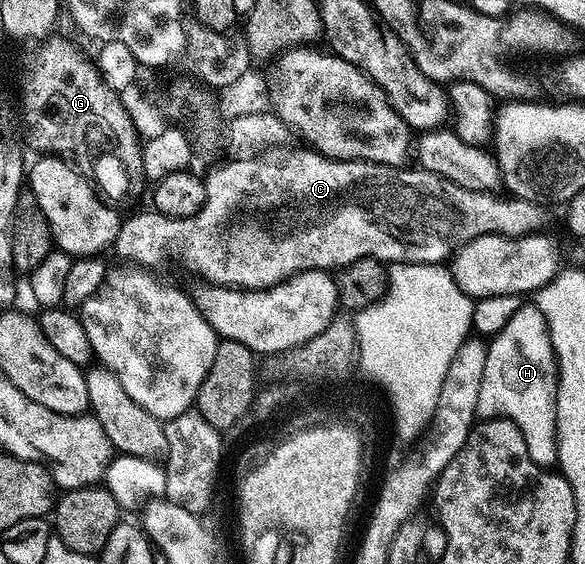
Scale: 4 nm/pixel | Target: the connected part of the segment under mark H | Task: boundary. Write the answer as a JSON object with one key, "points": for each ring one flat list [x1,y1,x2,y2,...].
{"points":[[535,305,518,306,511,318,507,319,500,331,492,336,493,340,488,340,487,350,485,353,485,364,483,365,483,381,479,385,479,401,477,402,477,414,481,417,500,417,509,419,521,430,523,437,527,441,527,453,531,453,531,461,538,463,540,467,549,467,557,462,557,414,553,408,557,402,557,365,553,357,553,346,549,340,549,326,543,317,543,313]]}

